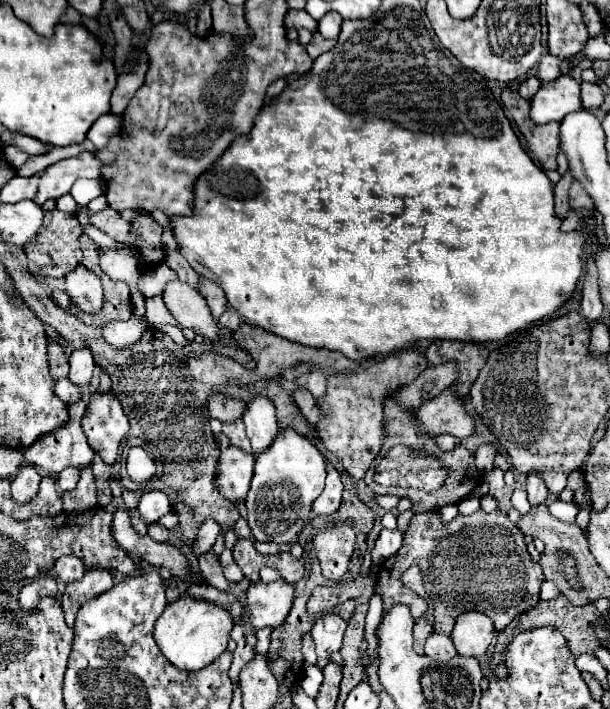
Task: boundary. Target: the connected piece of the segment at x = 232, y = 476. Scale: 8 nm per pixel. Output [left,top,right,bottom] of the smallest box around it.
[217,446,255,500]

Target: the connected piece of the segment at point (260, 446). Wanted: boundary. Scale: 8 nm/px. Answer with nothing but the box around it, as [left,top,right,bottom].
[241,394,277,456]

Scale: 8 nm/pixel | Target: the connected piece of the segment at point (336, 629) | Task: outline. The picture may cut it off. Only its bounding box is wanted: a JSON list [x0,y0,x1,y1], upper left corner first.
[311,612,347,660]

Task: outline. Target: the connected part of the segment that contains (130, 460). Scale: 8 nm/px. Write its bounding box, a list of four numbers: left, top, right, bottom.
[126,447,156,480]

